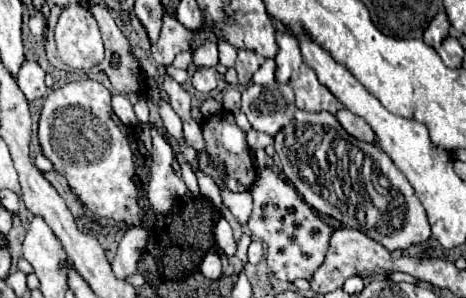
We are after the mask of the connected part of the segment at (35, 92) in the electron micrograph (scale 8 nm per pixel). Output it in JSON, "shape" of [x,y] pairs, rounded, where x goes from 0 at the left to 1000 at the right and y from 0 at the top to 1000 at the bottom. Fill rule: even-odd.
{"shape":[[[54,201],[41,255],[36,255],[36,282],[49,302],[58,336],[84,336],[101,315],[101,289],[97,289],[97,242],[88,235],[88,221],[75,201]]]}

